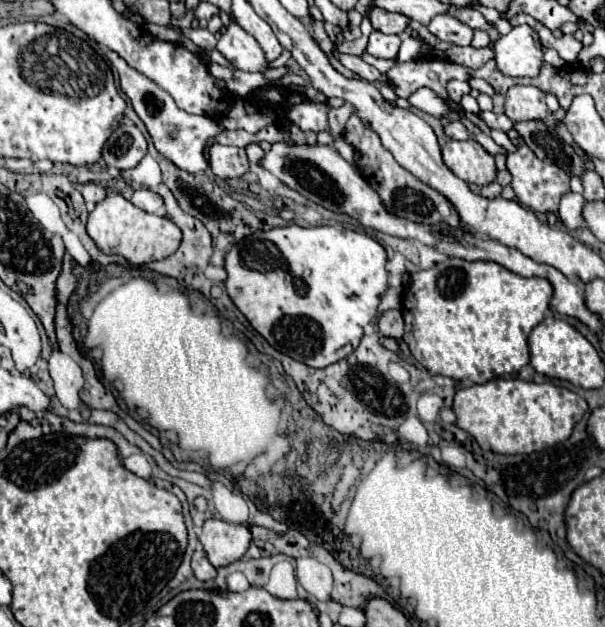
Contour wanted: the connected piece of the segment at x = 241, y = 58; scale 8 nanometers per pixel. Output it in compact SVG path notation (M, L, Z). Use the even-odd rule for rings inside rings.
M230 18L228 28L222 32L216 50L222 52L238 70L244 72L264 72L266 58L252 34L248 34L234 18Z

